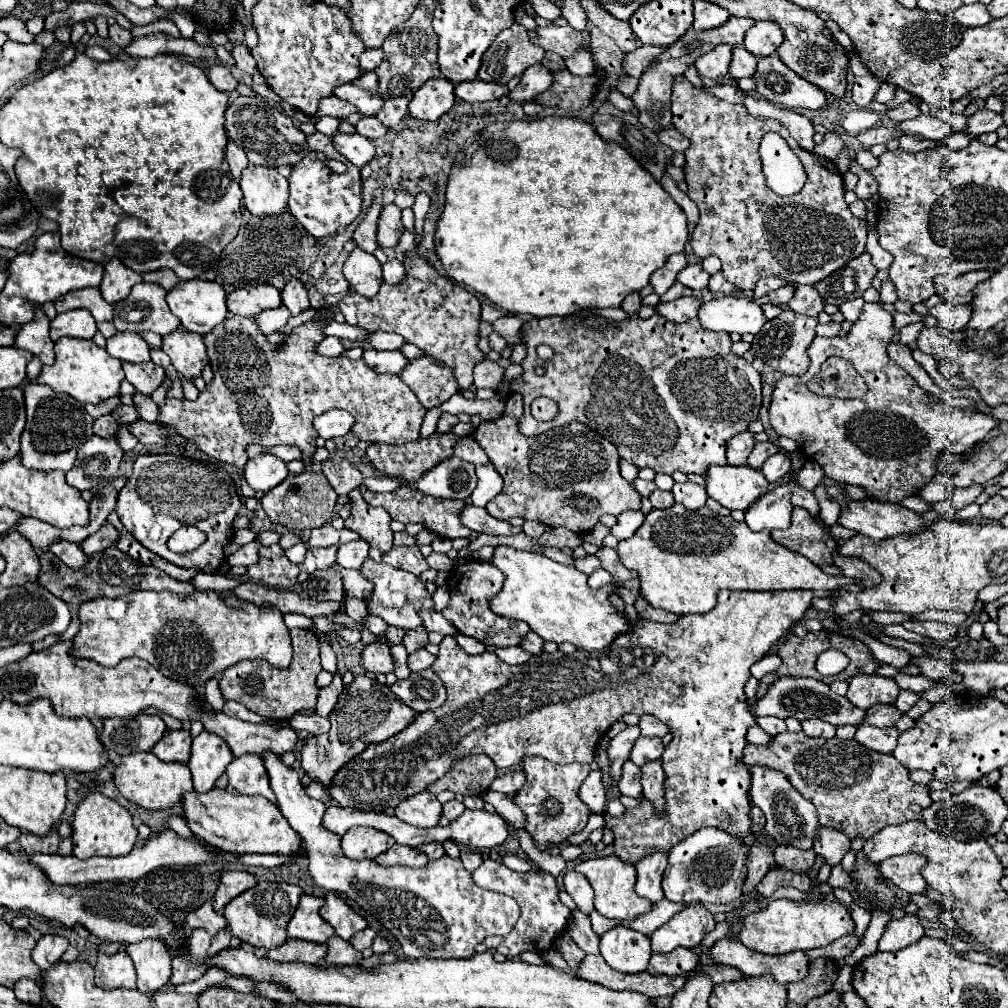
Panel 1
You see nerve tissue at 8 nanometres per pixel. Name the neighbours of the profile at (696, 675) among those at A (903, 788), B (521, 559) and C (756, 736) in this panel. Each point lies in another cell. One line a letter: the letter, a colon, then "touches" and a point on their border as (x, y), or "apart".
A: touches (741, 759)
B: touches (607, 646)
C: touches (747, 732)

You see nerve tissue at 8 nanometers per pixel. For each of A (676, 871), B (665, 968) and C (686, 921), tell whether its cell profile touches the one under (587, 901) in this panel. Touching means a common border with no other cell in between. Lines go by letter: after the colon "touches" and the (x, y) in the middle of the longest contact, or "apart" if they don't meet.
A: apart
B: apart
C: apart

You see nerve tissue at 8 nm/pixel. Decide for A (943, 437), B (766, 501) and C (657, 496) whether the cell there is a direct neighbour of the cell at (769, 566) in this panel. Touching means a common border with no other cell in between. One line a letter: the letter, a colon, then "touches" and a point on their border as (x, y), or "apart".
A: apart
B: touches (754, 531)
C: touches (665, 508)

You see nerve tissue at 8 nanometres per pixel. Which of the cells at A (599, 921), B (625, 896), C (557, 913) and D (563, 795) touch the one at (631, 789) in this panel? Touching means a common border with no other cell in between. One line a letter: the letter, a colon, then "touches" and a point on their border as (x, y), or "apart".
A: apart
B: apart
C: apart
D: apart

